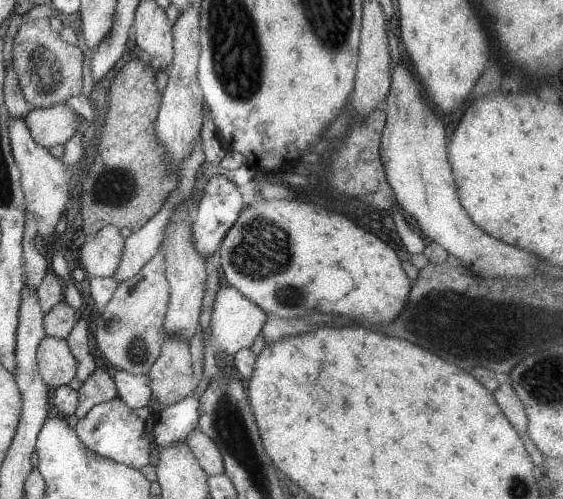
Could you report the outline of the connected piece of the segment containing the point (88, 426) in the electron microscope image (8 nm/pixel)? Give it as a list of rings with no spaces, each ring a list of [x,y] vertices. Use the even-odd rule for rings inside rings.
[[[115,397],[105,403],[94,405],[77,421],[74,425],[75,433],[79,441],[85,445],[89,451],[93,451],[98,456],[117,464],[139,469],[149,463],[149,454],[152,448],[157,448],[153,443],[153,437],[149,429],[145,429],[145,415],[153,415],[154,412],[149,407],[143,406],[137,410],[129,409],[119,399]],[[139,415],[143,415],[143,419]]]

